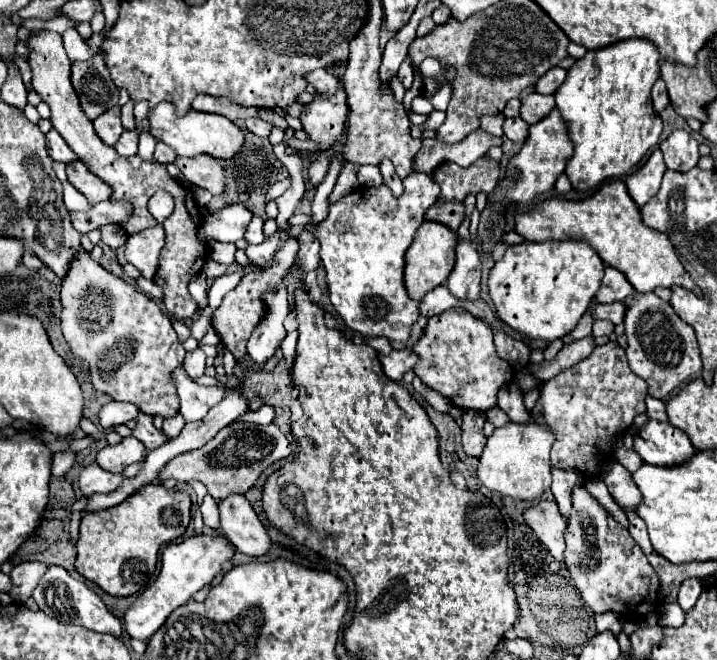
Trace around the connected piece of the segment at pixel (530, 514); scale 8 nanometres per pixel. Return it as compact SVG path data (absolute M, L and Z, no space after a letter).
M540 501L538 505L528 507L522 515L526 525L548 547L552 557L562 561L562 553L566 549L566 543L564 543L566 519L560 515L556 501Z

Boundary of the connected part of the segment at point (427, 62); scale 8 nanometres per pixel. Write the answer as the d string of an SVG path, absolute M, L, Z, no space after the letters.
M431 57L426 58L421 63L420 69L426 77L436 76L442 72L442 66L439 61Z

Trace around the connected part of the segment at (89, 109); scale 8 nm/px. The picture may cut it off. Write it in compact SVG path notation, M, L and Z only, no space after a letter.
M100 51L90 61L72 65L72 87L88 119L96 119L118 103L118 87L112 83Z

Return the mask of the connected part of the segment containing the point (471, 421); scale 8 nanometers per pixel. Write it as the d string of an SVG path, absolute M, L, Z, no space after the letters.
M462 411L462 419L462 449L468 457L478 459L486 445L486 415L482 415L482 411Z

